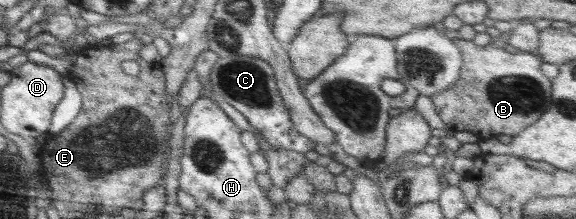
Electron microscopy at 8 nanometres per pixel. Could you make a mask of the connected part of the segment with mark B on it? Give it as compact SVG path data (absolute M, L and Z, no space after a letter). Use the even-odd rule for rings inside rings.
M454 34L452 40L462 56L459 79L451 87L430 96L435 104L437 115L451 129L458 132L471 132L475 135L477 142L495 138L498 135L514 136L523 132L531 124L535 124L539 117L551 107L552 80L539 71L541 67L539 55L534 52L518 52L513 55L492 43L477 46L471 40L459 39Z

